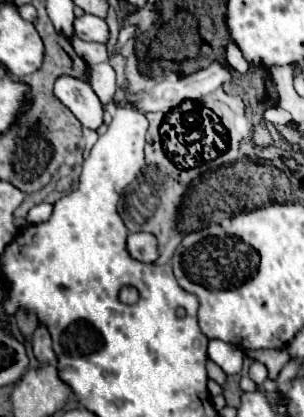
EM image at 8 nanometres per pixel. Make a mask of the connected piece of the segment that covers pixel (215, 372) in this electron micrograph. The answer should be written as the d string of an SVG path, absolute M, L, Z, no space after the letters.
M207 360L207 374L209 378L213 378L219 386L223 386L227 382L227 374L213 362L213 360Z

